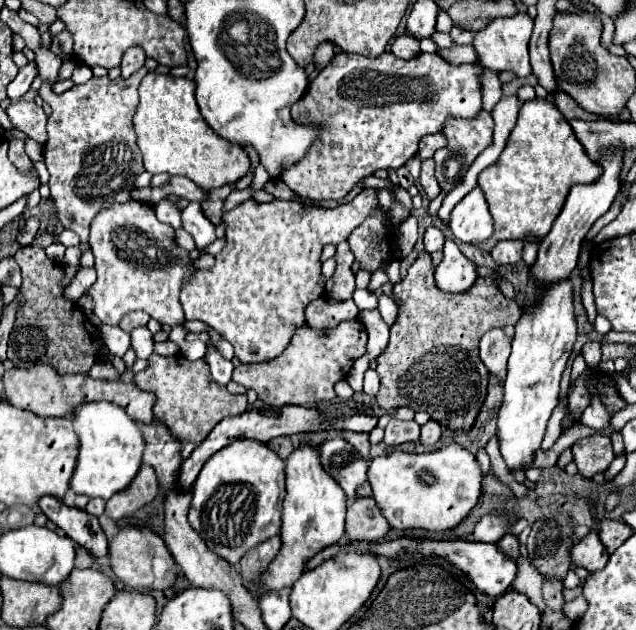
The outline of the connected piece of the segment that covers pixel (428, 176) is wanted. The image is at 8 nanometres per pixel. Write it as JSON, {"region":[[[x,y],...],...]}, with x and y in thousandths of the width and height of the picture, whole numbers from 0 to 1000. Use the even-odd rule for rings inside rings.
{"region":[[[667,254],[664,257],[664,273],[660,273],[660,292],[673,311],[673,317],[682,317],[692,308],[692,295],[682,283],[682,254]]]}

